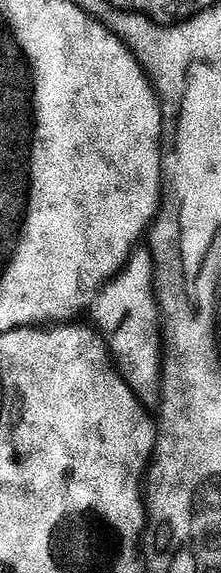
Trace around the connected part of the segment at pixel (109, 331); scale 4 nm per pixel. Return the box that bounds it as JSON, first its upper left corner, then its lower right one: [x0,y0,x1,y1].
[94,248,165,411]

